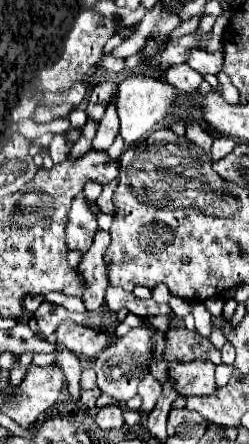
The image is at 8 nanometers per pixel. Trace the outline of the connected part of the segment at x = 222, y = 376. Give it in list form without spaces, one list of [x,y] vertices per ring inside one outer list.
[[[220,364],[216,366],[216,386],[224,386],[228,384],[233,372],[233,366],[226,366],[226,364]]]

